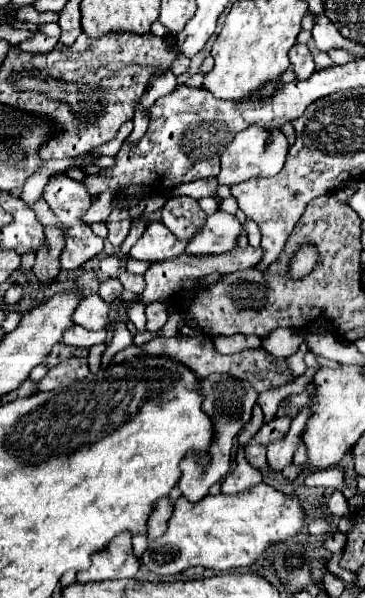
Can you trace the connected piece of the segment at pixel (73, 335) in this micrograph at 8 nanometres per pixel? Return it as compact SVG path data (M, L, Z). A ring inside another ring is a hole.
M70 327L66 329L66 333L62 333L62 343L64 345L70 345L70 347L80 347L80 349L90 349L92 345L98 345L98 343L104 343L106 339L106 331L94 331L90 333L88 329L82 329L82 327Z

